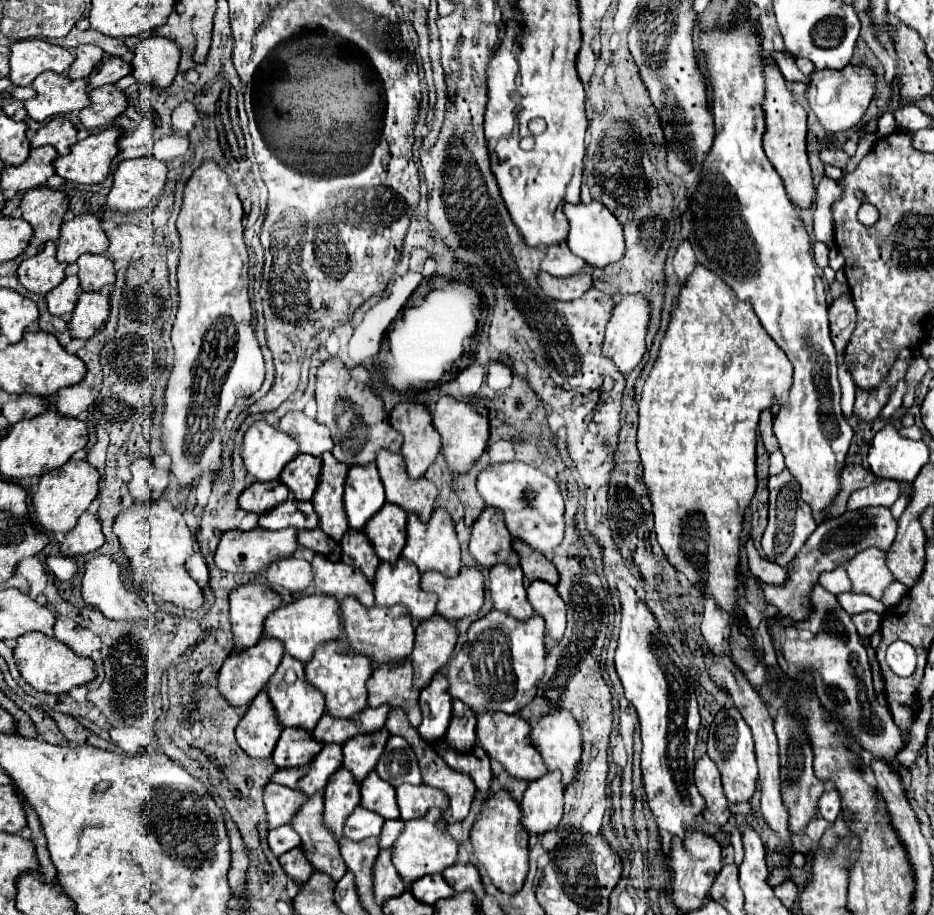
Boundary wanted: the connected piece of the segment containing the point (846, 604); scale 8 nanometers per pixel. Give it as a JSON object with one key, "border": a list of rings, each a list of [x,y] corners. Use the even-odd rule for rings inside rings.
{"border":[[[853,591],[839,593],[837,601],[849,615],[857,615],[863,611],[875,611],[877,615],[881,615],[885,611],[885,605],[879,599],[873,599],[865,593],[853,593]]]}

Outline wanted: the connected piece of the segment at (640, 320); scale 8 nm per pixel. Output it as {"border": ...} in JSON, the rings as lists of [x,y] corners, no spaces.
{"border":[[[641,295],[623,299],[607,323],[603,355],[627,375],[645,353],[645,331],[649,323],[649,303]]]}

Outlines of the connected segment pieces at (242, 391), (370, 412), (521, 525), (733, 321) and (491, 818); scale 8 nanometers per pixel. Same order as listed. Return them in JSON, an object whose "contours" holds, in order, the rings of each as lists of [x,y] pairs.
{"contours":[[[[203,159],[193,171],[183,189],[183,205],[177,217],[177,229],[181,237],[181,257],[177,269],[179,283],[179,309],[171,331],[175,347],[175,365],[165,391],[165,415],[161,421],[163,447],[171,455],[171,473],[179,485],[195,483],[203,471],[217,473],[221,467],[221,427],[239,395],[253,395],[259,391],[265,367],[263,355],[251,327],[249,305],[249,253],[243,243],[243,207],[231,185],[227,173],[213,161]]],[[[327,361],[319,367],[317,373],[317,421],[327,425],[333,437],[333,457],[347,467],[369,465],[375,461],[379,449],[389,449],[399,453],[403,437],[389,425],[389,419],[383,411],[381,397],[369,391],[371,375],[363,367],[345,371],[339,361]]],[[[509,461],[501,465],[489,465],[477,477],[477,491],[483,497],[487,507],[499,509],[505,517],[505,525],[513,539],[523,541],[531,549],[543,553],[547,561],[553,561],[553,551],[563,539],[563,497],[557,483],[541,473],[539,469],[521,463]]],[[[695,265],[693,273],[687,277],[687,281],[681,285],[681,291],[675,299],[673,313],[665,331],[665,337],[661,341],[661,349],[657,355],[657,361],[643,385],[643,395],[639,401],[639,431],[637,431],[637,447],[641,453],[641,465],[643,465],[643,479],[649,491],[649,499],[653,503],[653,515],[655,515],[655,533],[657,541],[667,555],[667,561],[675,565],[681,573],[687,575],[689,581],[699,581],[701,595],[713,595],[717,605],[729,613],[733,613],[737,607],[735,603],[735,587],[737,579],[735,575],[737,565],[739,565],[739,533],[741,533],[741,521],[745,507],[753,499],[757,488],[756,476],[756,444],[757,444],[757,427],[759,427],[759,413],[763,409],[769,409],[775,401],[783,403],[787,399],[789,387],[793,383],[793,365],[787,359],[787,355],[771,341],[767,331],[759,325],[759,319],[755,317],[755,311],[751,309],[749,301],[739,301],[735,293],[731,293],[731,287],[715,273],[707,271],[703,265]]],[[[497,791],[495,795],[491,795],[483,803],[481,815],[477,817],[477,821],[471,829],[469,841],[473,845],[473,855],[475,855],[477,863],[487,871],[489,879],[501,893],[515,895],[523,889],[523,881],[529,871],[527,839],[529,839],[529,835],[521,825],[519,805],[505,791]]]]}

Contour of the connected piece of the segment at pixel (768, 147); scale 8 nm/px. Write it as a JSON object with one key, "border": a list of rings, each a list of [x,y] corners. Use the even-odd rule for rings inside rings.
{"border":[[[765,65],[765,79],[767,79],[767,89],[765,89],[767,95],[763,101],[763,111],[765,111],[765,119],[767,119],[767,131],[763,135],[763,149],[767,153],[767,159],[775,167],[775,171],[781,175],[791,203],[797,209],[813,209],[815,207],[815,185],[813,185],[811,167],[809,167],[807,149],[805,149],[807,113],[793,99],[791,91],[787,89],[785,79],[777,67]]]}

